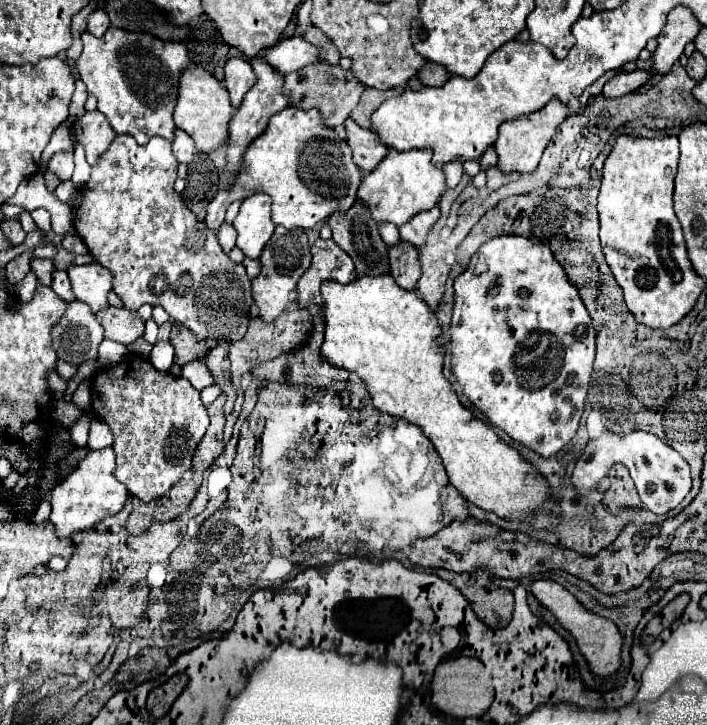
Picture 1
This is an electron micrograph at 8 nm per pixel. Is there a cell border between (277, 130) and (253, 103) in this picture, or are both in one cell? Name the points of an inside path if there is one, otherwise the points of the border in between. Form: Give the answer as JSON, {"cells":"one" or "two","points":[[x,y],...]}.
{"cells":"two","points":[[239,169],[246,148],[258,136],[261,136],[262,132],[266,131],[269,121],[278,112],[281,112],[286,106],[290,105]]}

